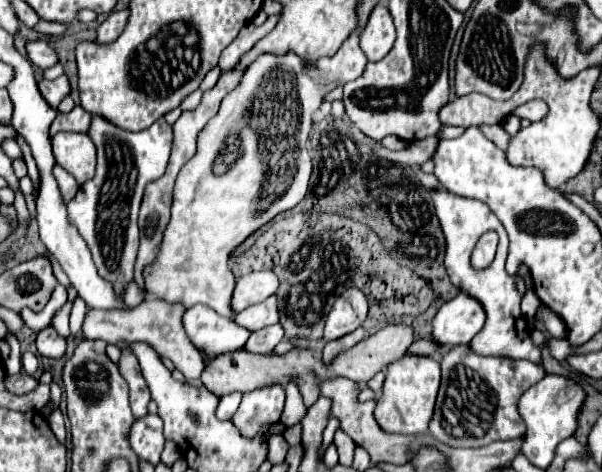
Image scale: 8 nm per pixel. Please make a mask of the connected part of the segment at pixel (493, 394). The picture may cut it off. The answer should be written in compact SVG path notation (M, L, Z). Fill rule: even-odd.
M453 347L441 359L441 387L435 413L429 425L435 441L451 447L483 447L493 441L523 437L523 419L519 417L519 395L545 377L543 363L511 357L483 357L469 347Z

